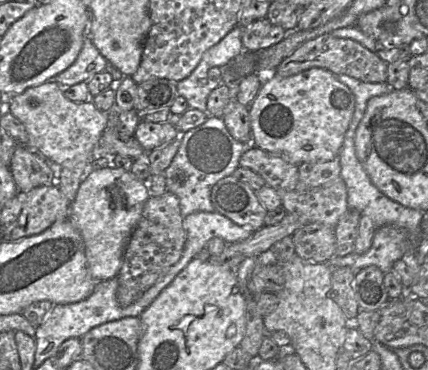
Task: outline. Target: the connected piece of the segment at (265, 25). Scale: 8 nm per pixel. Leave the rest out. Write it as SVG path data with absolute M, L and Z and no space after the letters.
M267 17L243 28L244 50L257 52L269 48L284 39L289 31L272 23Z

